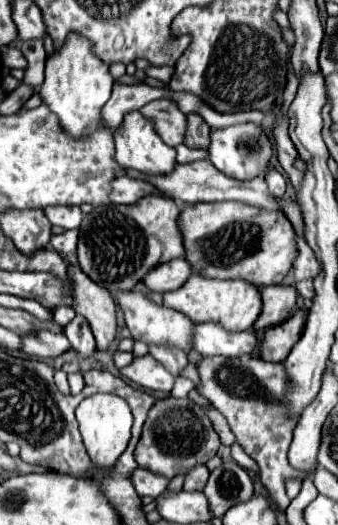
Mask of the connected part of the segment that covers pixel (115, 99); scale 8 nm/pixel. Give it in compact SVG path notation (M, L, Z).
M145 83L137 85L113 85L113 95L103 107L103 121L107 129L115 131L121 123L127 111L137 109L137 105L147 105L151 101L163 99L165 91L157 87L149 87Z

